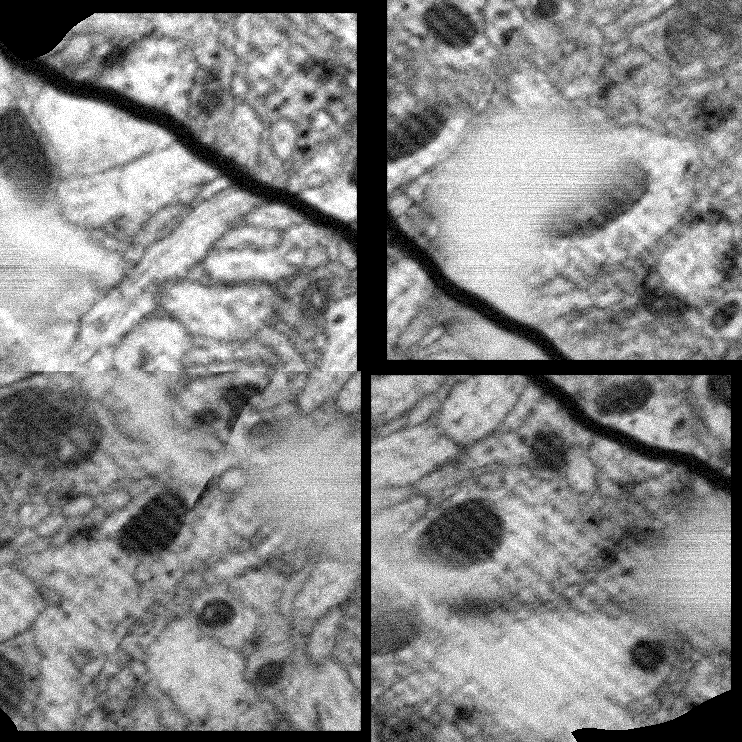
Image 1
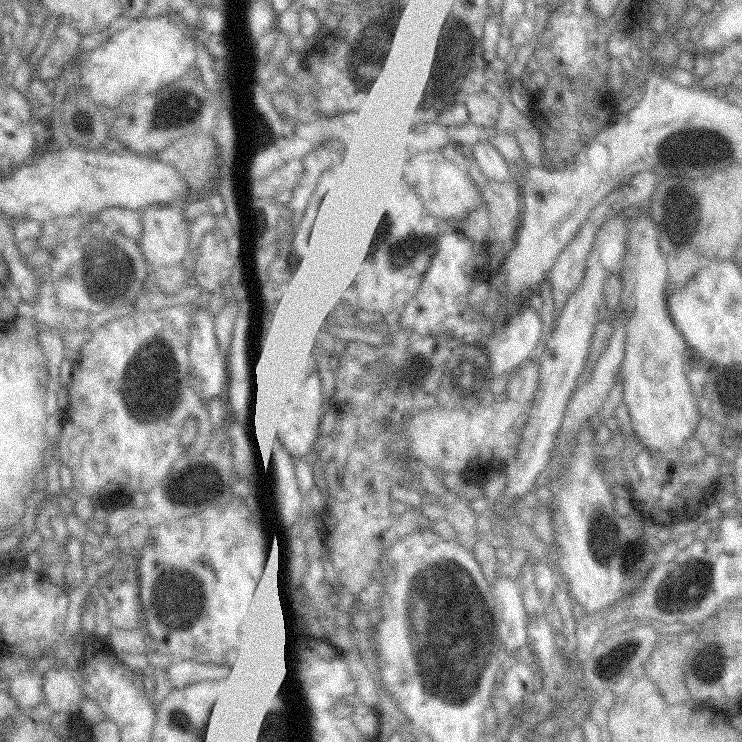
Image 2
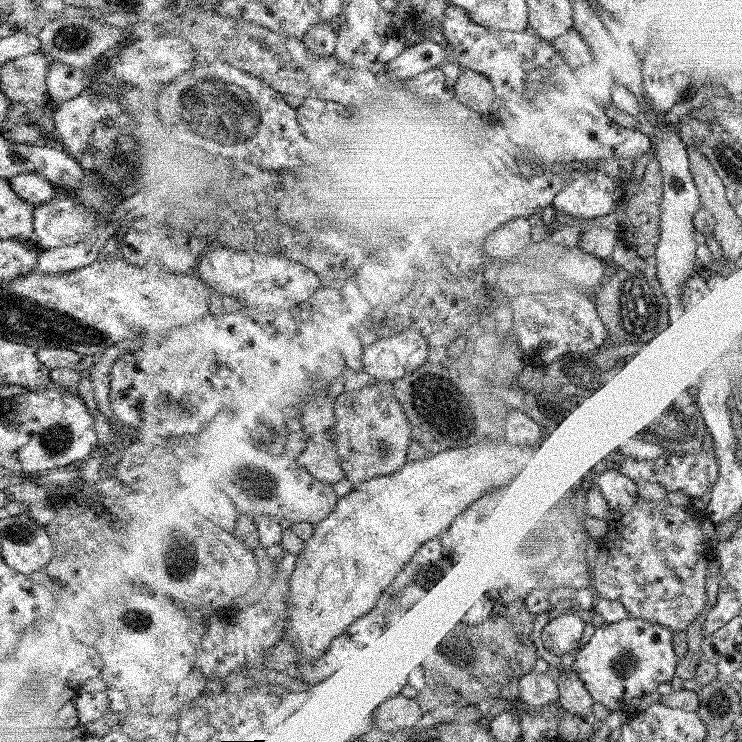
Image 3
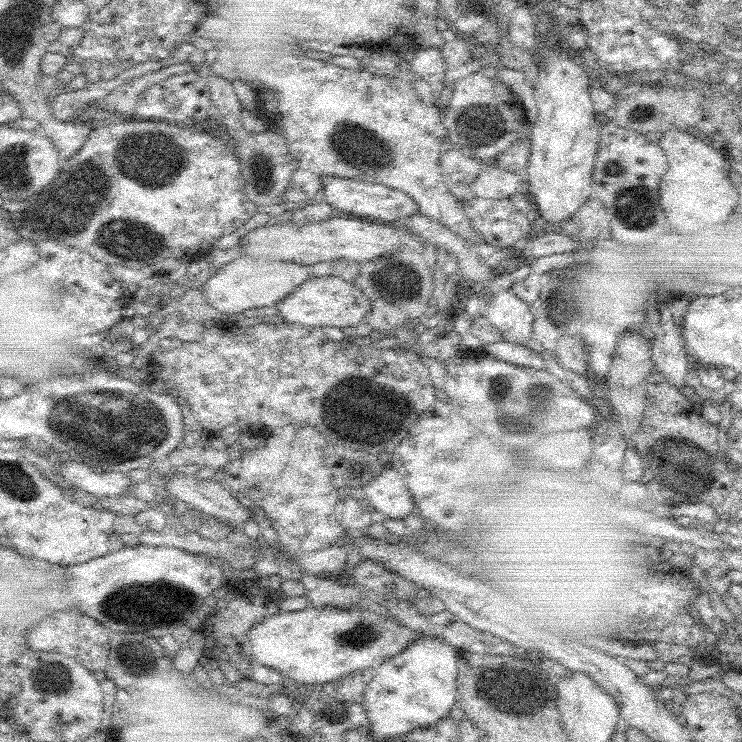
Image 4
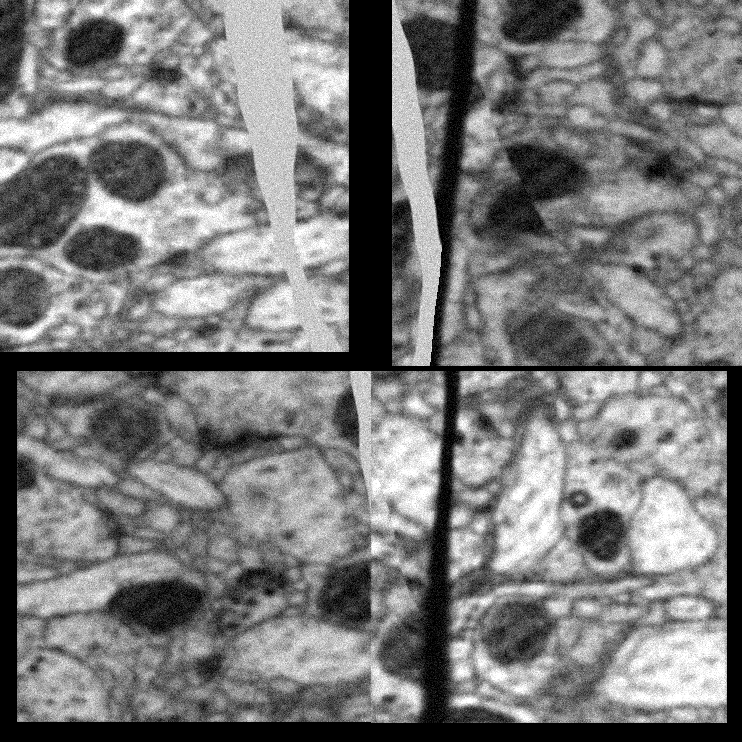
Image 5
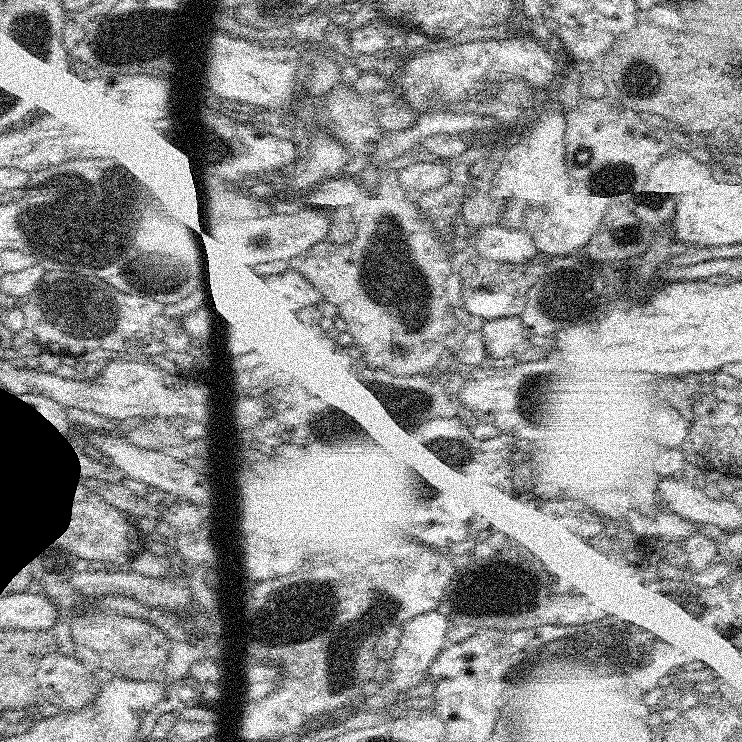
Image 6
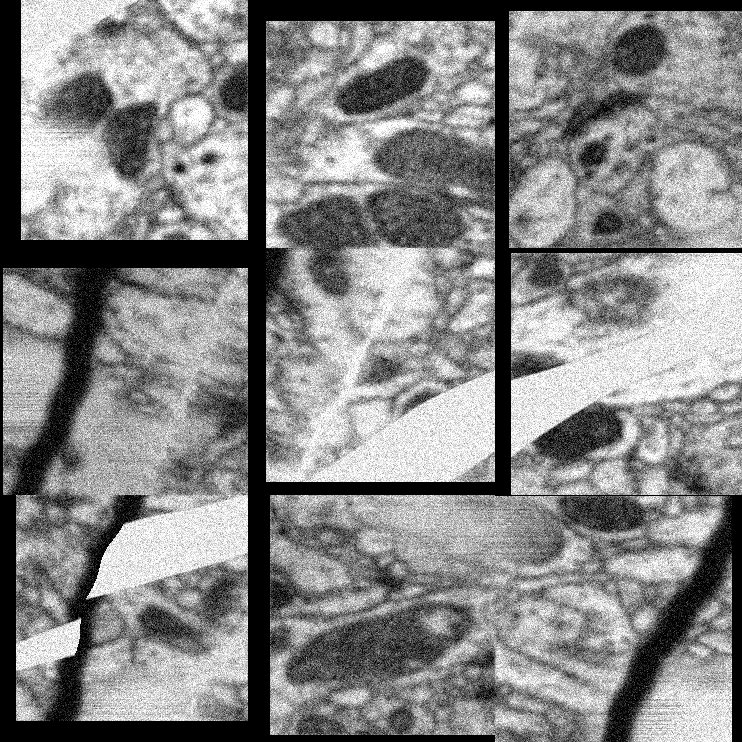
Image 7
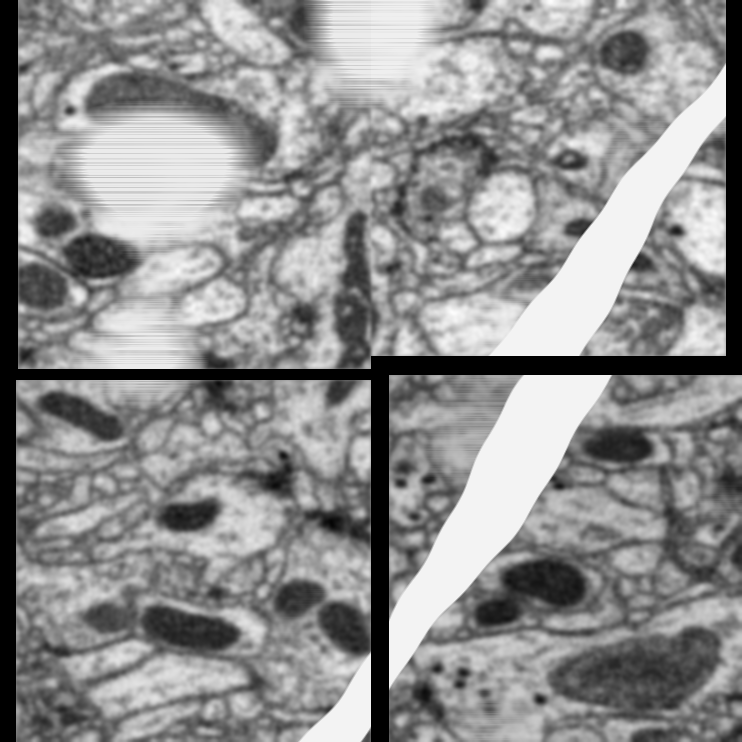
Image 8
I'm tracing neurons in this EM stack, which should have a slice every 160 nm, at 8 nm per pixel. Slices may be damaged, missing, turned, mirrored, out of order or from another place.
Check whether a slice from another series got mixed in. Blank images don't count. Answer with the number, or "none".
3

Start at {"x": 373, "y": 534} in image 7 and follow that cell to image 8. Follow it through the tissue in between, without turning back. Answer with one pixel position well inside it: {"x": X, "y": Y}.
{"x": 633, "y": 559}

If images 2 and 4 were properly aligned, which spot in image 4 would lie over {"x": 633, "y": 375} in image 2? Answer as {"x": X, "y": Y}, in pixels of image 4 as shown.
{"x": 358, "y": 613}

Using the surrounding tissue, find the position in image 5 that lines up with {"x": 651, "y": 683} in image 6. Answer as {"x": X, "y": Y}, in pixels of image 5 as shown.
{"x": 671, "y": 276}

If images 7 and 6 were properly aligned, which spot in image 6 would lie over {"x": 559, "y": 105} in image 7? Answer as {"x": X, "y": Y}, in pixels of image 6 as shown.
{"x": 550, "y": 103}

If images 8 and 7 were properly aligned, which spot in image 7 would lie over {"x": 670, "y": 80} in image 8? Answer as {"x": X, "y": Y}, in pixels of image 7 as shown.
{"x": 687, "y": 64}

